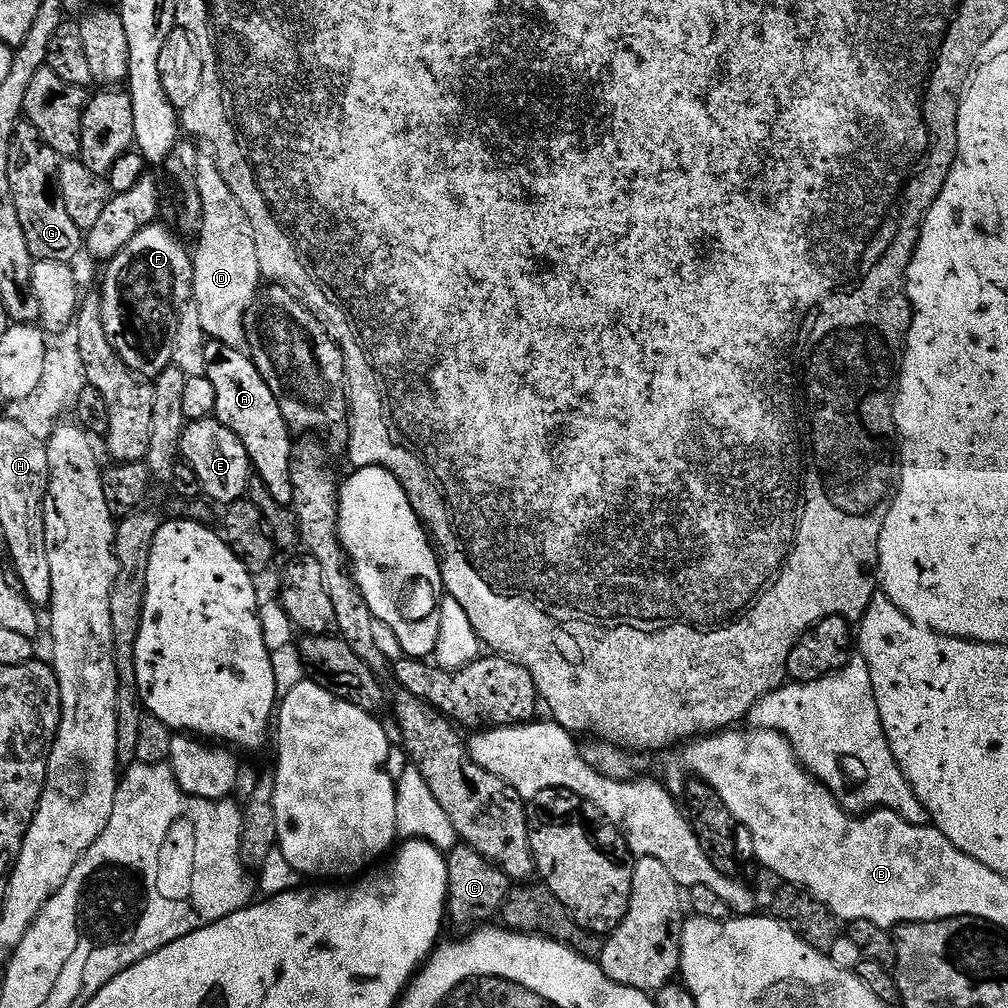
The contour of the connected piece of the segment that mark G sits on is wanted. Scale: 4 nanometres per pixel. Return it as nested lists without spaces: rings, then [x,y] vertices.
[[[27,122],[17,123],[12,141],[10,142],[10,194],[14,194],[14,210],[18,214],[18,222],[22,222],[22,234],[26,234],[26,246],[30,254],[37,260],[54,258],[55,260],[75,261],[75,256],[82,252],[82,229],[74,226],[70,213],[62,203],[62,194],[58,186],[56,165],[58,157],[56,151],[34,130],[34,126]]]

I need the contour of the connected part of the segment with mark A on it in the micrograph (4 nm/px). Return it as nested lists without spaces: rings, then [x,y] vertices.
[[[208,338],[204,341],[204,354],[204,375],[214,386],[215,419],[225,424],[242,442],[251,471],[266,482],[270,498],[279,504],[291,505],[290,462],[294,440],[291,440],[288,423],[278,410],[274,394],[270,394],[270,386],[262,382],[262,374],[258,374],[251,356],[241,348]]]

